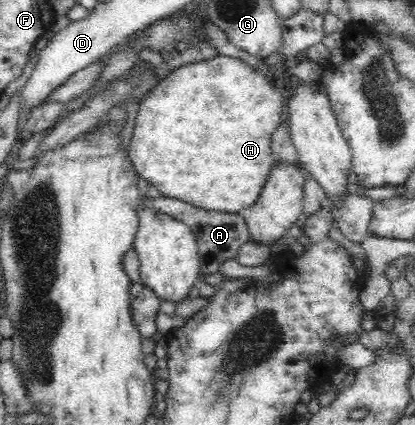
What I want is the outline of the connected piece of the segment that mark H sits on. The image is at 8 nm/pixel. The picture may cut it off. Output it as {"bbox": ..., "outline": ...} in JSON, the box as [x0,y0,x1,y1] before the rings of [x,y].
{"bbox":[129,54,286,213],"outline":[[[217,54],[211,59],[195,61],[173,69],[167,76],[159,80],[157,85],[147,93],[140,101],[139,115],[135,119],[135,131],[129,147],[129,159],[139,174],[139,178],[153,184],[163,196],[173,197],[186,201],[195,207],[209,211],[228,211],[229,213],[241,212],[247,206],[253,205],[263,190],[275,160],[272,158],[272,134],[279,127],[284,119],[286,101],[281,93],[279,81],[275,81],[265,71],[251,67],[246,61],[229,57],[228,55]]]}

